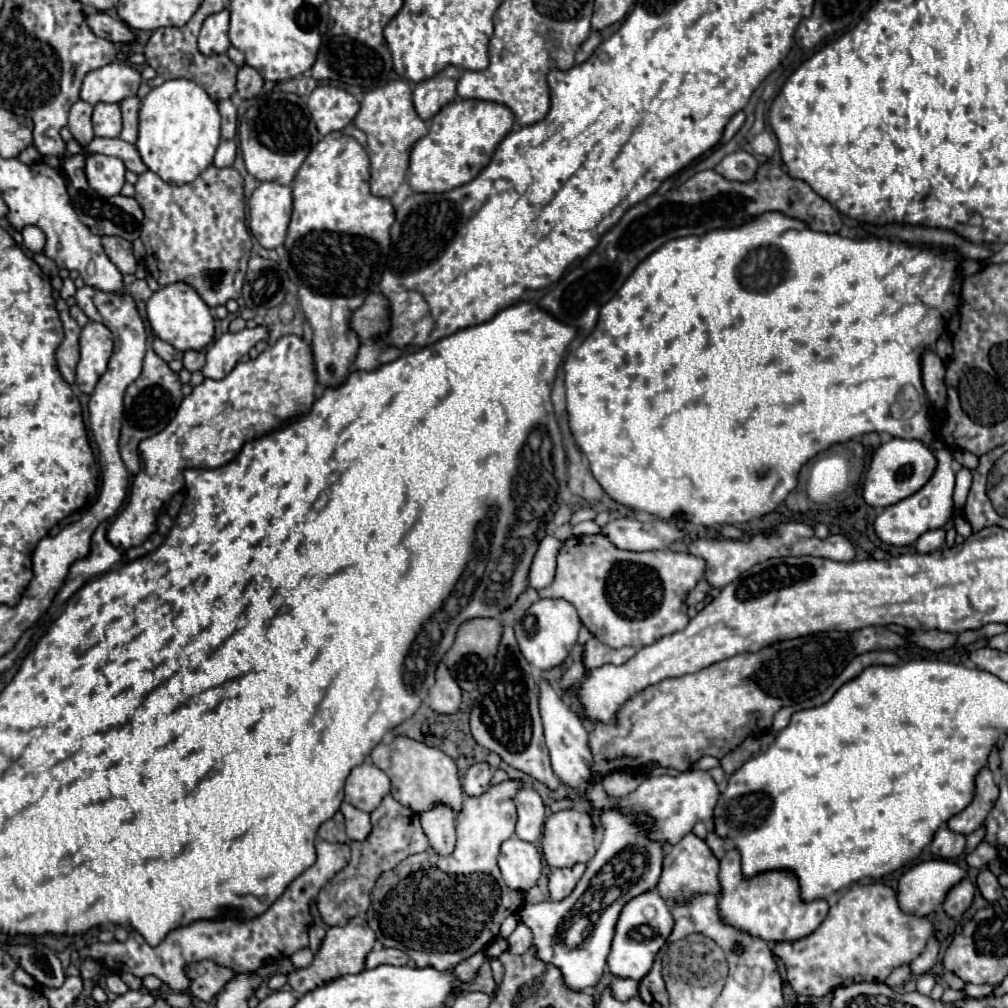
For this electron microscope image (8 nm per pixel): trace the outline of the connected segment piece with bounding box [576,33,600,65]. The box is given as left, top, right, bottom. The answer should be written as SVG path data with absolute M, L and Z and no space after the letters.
M590 33L590 37L582 43L580 51L576 51L576 65L588 61L588 59L592 57L592 53L594 53L594 49L596 49L598 45L600 45L600 35L598 35L598 33Z

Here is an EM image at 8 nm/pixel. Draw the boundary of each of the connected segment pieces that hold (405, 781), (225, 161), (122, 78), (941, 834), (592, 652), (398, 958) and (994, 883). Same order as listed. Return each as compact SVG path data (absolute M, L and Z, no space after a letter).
M398 735L390 743L376 745L370 757L372 757L374 765L378 765L390 777L392 797L398 803L414 809L414 813L424 813L426 809L434 807L436 803L446 803L454 811L460 811L464 793L462 793L462 787L458 781L458 769L456 769L456 763L440 749L428 747L420 741Z
M222 139L220 145L218 145L218 149L216 149L214 165L216 167L230 167L234 163L234 157L236 157L236 145L234 145L234 141Z
M110 63L84 77L80 99L96 103L120 103L122 99L136 95L140 85L140 73L124 63Z
M942 825L936 835L934 835L934 841L930 845L930 851L938 857L944 857L944 859L954 859L954 857L960 857L966 849L966 837L960 835L960 833L954 833L950 831L946 825Z
M592 637L584 645L584 667L586 671L594 671L602 665L624 665L634 655L634 647L622 647L622 649L610 649L608 645L602 645L596 637Z
M372 949L366 957L366 969L374 969L378 965L410 965L410 959L406 957L406 953L398 951L398 949Z
M982 869L980 875L978 875L978 879L976 879L976 883L978 883L980 893L988 901L996 901L1002 895L1002 885L998 883L998 877L990 869Z

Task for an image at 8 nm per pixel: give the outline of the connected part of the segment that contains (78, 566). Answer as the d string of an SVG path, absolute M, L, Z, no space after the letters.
M102 523L98 525L98 529L94 531L92 535L92 547L90 547L90 555L86 559L80 559L72 565L70 569L70 575L62 587L62 591L58 593L58 597L54 599L54 605L50 609L50 613L62 603L66 601L72 593L76 593L84 583L92 581L94 577L110 571L120 559L122 559L122 553L108 541L106 537L106 529L108 529L108 523Z

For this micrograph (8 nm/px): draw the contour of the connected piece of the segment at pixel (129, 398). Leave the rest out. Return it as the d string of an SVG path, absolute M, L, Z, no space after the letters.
M152 349L146 351L144 357L144 369L140 377L128 385L124 395L124 421L122 421L122 435L120 435L120 455L126 465L126 469L136 475L140 469L140 455L138 455L138 443L142 439L148 439L156 433L160 433L176 415L178 405L182 403L182 385L176 373L168 367L166 361L162 361Z

